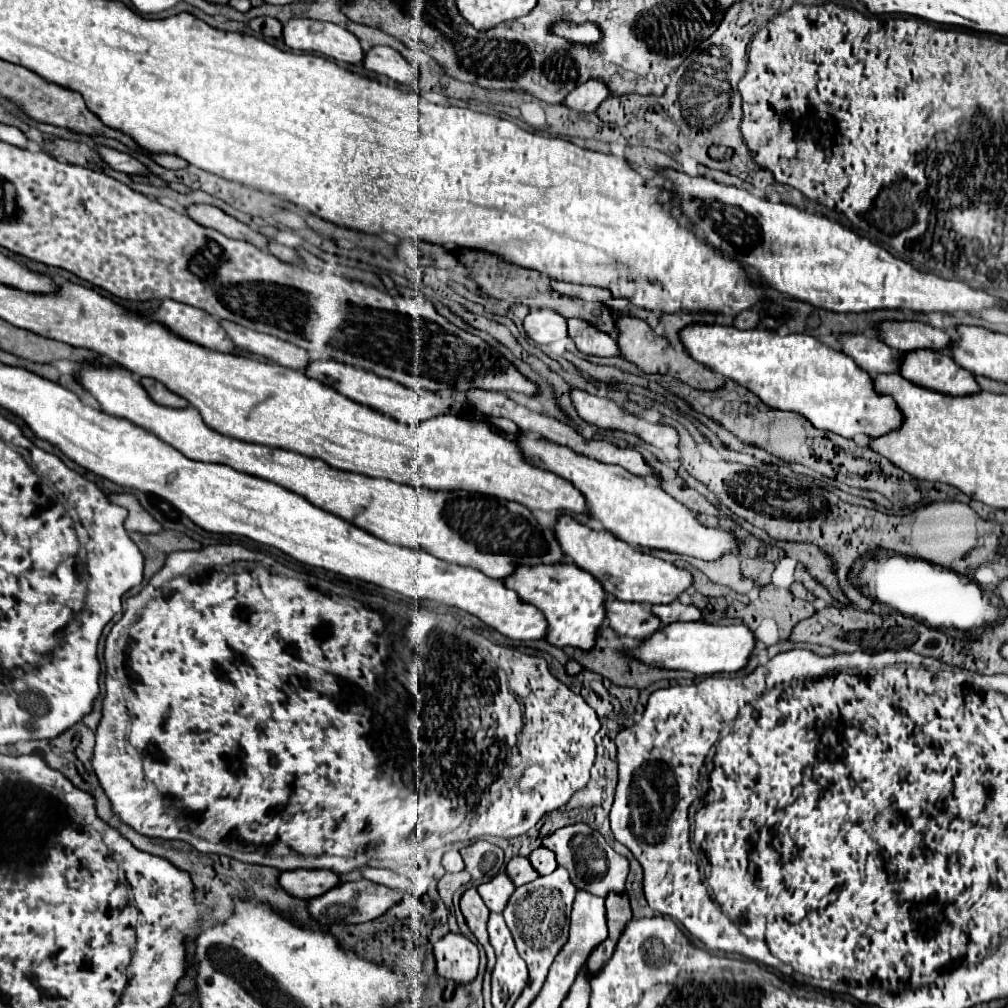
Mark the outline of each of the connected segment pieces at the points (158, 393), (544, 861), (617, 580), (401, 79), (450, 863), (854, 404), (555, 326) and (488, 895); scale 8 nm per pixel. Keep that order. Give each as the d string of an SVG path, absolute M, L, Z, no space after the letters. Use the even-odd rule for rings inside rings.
M143 377L143 379L141 379L141 385L143 385L145 391L149 393L149 397L151 397L155 403L159 403L159 405L165 405L165 407L187 407L187 405L189 405L183 397L175 395L173 391L169 391L165 385L161 385L161 383L155 381L155 379Z
M539 847L529 855L531 865L537 869L539 875L551 875L557 869L557 861L555 861L555 853L549 851L547 847Z
M559 515L555 519L553 533L561 545L561 551L571 557L577 567L591 573L603 585L605 593L613 595L619 601L661 605L675 601L679 593L691 587L691 573L687 569L679 569L669 561L657 559L645 551L637 551L625 541L619 541L609 531L589 529L587 525L577 523L571 515Z
M377 45L373 49L369 49L365 53L365 69L367 71L375 71L379 75L387 75L389 79L397 81L397 83L405 83L405 85L411 85L417 81L415 77L415 69L407 63L407 59L391 49L391 47L385 47L385 45Z
M449 851L443 855L443 867L447 873L459 873L465 869L465 863L463 863L463 857L459 851Z
M691 323L679 331L679 339L697 363L743 385L773 409L805 415L817 429L851 439L859 433L879 437L901 423L895 401L877 395L873 391L873 379L861 371L851 357L809 335L781 335L773 329L759 327L741 331L733 325Z
M531 309L523 319L523 327L527 337L541 345L567 337L567 319L549 309Z
M499 873L491 881L479 885L477 891L479 891L479 895L481 895L481 899L483 899L483 903L487 905L489 911L503 913L511 895L513 895L513 891L515 891L515 885L507 877L507 873Z

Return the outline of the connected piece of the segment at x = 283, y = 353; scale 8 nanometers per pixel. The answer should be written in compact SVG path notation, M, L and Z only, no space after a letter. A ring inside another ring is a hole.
M221 321L221 327L231 337L231 341L243 351L265 357L289 369L305 369L305 365L309 363L309 355L305 353L305 349L295 347L293 343L281 341L267 333L245 329L243 325L237 325L233 321Z

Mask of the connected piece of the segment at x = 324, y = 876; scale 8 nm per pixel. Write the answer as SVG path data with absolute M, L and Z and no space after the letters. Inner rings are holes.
M323 869L285 871L279 877L279 885L297 899L311 899L317 895L323 895L327 889L335 887L337 883L339 883L339 877L327 869L325 871Z

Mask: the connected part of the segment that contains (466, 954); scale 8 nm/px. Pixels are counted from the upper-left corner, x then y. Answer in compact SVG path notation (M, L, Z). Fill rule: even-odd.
M449 933L433 945L437 971L449 981L449 989L467 985L477 977L479 949L461 933Z

